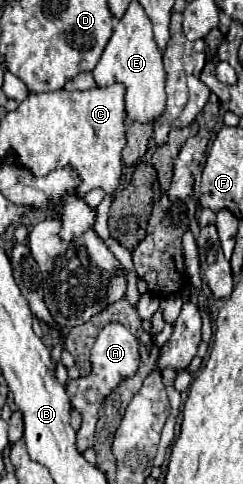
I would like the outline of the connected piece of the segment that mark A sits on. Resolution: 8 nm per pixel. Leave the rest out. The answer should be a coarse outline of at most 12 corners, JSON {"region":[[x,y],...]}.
{"region":[[109,323],[91,349],[89,377],[69,379],[81,411],[77,451],[93,447],[105,397],[139,367],[139,343]]}

